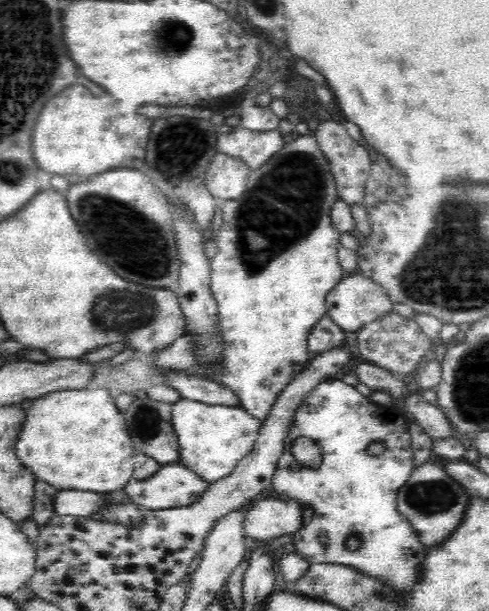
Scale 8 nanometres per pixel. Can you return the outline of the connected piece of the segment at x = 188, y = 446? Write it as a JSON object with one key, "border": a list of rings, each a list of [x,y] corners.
{"border":[[[183,398],[172,403],[171,419],[178,438],[180,463],[209,482],[233,473],[239,461],[253,449],[262,425],[239,406],[211,405]]]}

